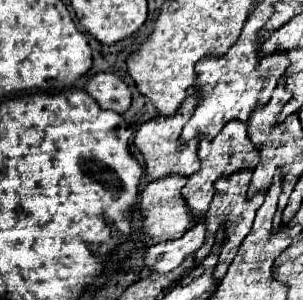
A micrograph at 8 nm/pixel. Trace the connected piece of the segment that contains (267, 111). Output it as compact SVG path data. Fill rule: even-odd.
M280 80L280 84L274 90L272 100L264 108L256 110L252 118L248 120L248 136L252 138L256 148L260 148L268 140L268 136L274 132L276 118L284 104L286 104L286 88L284 88L284 82Z

